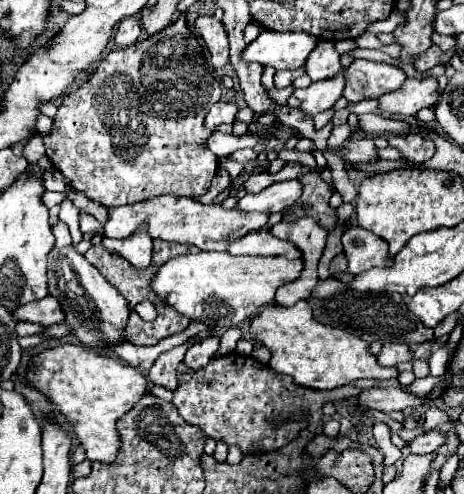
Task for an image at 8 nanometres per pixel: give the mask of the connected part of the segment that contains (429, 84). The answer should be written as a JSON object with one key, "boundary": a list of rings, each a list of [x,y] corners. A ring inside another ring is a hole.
{"boundary":[[[435,77],[407,79],[397,91],[379,97],[381,111],[397,115],[415,115],[439,101],[439,83]]]}

